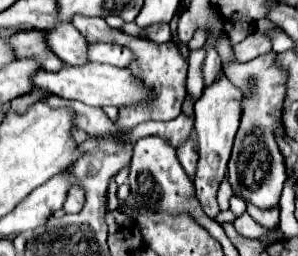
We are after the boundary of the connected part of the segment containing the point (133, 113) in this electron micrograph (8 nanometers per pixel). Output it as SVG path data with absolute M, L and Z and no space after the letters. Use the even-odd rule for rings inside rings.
M76 16L72 20L72 24L76 26L76 30L80 30L80 34L90 40L90 42L112 42L112 44L120 44L124 48L128 48L134 54L134 60L130 62L128 70L132 72L134 78L142 80L146 84L146 88L150 92L154 92L154 98L148 102L142 102L138 106L124 106L118 112L118 120L114 122L118 128L122 130L130 130L134 126L138 126L140 122L148 122L148 120L172 120L180 114L182 110L182 102L186 100L186 74L188 74L188 62L182 58L180 50L176 48L174 42L166 42L166 44L156 44L152 40L140 38L140 36L130 36L124 34L120 30L110 28L104 20L86 20L84 16Z

